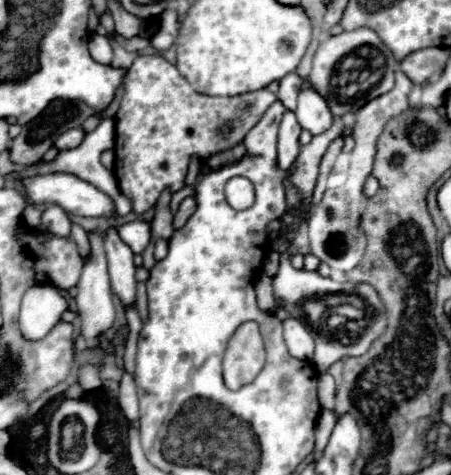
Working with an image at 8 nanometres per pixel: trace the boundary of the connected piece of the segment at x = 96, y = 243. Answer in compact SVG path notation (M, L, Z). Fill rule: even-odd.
M97 230L89 232L89 244L91 244L91 252L89 252L89 258L83 264L83 274L81 274L79 284L77 284L79 292L77 292L77 298L75 298L75 306L77 306L79 318L81 318L83 338L87 340L89 348L97 348L97 336L101 332L105 332L115 320L115 306L113 306L113 294L111 294L111 286L109 286L103 234L97 232Z

